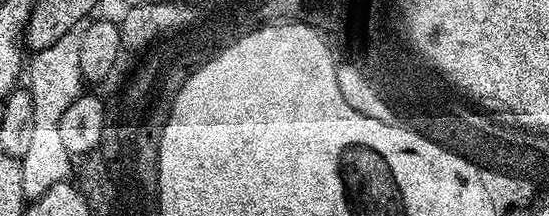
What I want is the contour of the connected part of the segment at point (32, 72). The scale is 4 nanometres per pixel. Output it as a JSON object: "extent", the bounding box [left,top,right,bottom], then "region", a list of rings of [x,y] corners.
{"extent":[20,61,75,199],"region":[[[41,61],[38,65],[28,66],[27,88],[33,96],[35,103],[35,128],[31,138],[31,148],[27,155],[20,158],[21,170],[23,171],[23,191],[26,198],[36,199],[42,197],[52,185],[60,181],[69,181],[74,172],[75,165],[67,147],[63,147],[63,138],[59,135],[59,119],[66,107],[64,100],[57,98],[57,81],[53,78],[53,69],[47,62]]]}

